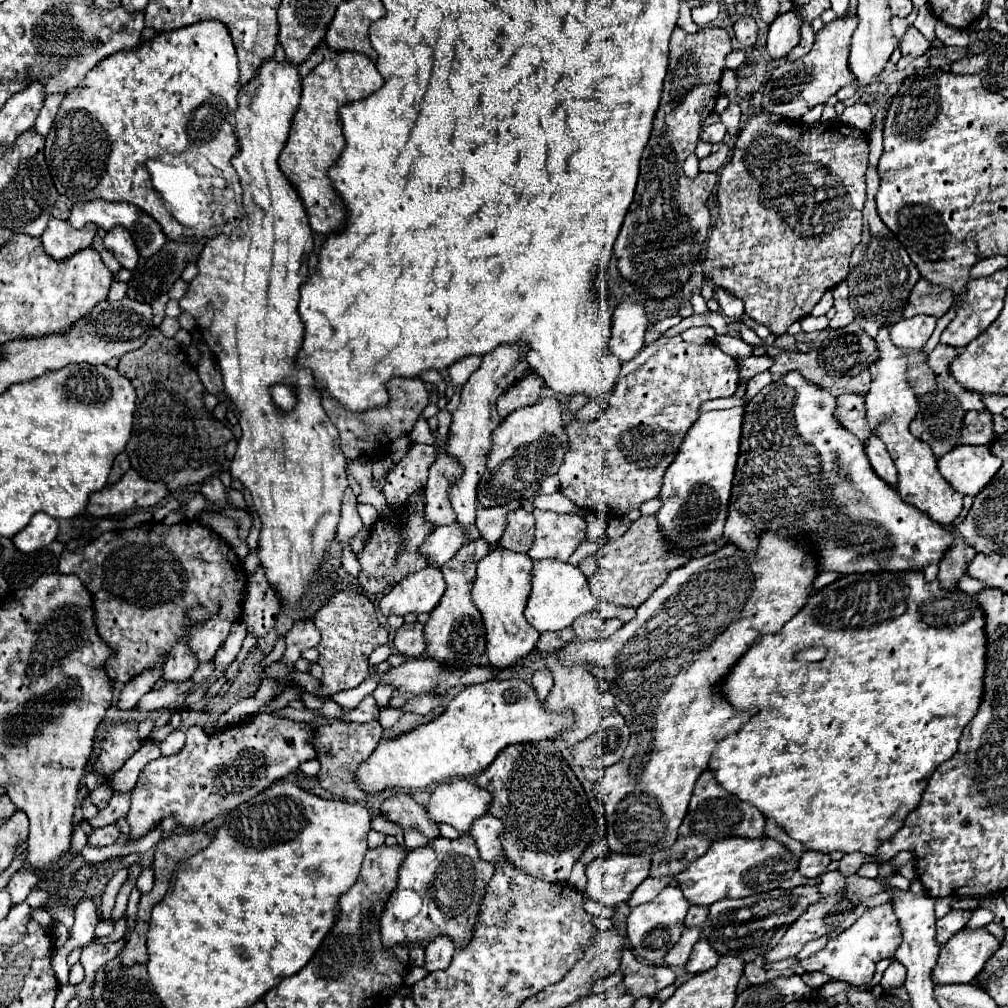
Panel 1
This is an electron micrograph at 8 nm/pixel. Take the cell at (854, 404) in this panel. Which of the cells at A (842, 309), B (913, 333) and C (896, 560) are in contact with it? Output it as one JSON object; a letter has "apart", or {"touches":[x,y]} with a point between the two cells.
{"A":"apart","B":"apart","C":{"touches":[843,426]}}

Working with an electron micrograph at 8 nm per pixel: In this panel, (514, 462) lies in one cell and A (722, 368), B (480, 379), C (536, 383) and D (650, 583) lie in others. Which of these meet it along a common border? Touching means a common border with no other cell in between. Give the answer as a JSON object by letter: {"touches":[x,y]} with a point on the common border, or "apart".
{"A":{"touches":[567,447]},"B":{"touches":[488,451]},"C":{"touches":[519,408]},"D":"apart"}

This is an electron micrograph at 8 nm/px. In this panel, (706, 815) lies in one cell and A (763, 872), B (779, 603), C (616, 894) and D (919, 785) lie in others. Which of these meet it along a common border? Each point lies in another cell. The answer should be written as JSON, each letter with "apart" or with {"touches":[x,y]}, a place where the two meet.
{"A":{"touches":[712,843]},"B":{"touches":[685,814]},"C":{"touches":[650,865]},"D":{"touches":[736,795]}}

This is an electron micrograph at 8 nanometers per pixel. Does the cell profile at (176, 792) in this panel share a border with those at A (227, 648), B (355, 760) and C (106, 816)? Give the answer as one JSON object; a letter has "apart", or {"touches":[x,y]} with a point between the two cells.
{"A":"apart","B":{"touches":[313,744]},"C":{"touches":[130,805]}}

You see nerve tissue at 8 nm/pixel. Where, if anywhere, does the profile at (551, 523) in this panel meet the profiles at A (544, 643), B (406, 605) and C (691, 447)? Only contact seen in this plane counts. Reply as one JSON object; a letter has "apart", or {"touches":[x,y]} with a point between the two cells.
{"A":"apart","B":"apart","C":"apart"}

